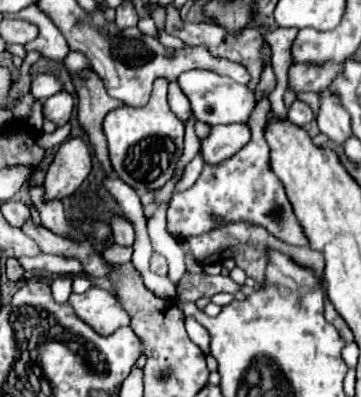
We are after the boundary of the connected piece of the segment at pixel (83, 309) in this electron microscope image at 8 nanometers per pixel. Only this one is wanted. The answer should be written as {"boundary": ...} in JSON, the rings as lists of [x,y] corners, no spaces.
{"boundary":[[[88,288],[84,294],[72,294],[68,304],[74,308],[78,318],[92,326],[98,334],[112,334],[120,326],[130,324],[130,316],[122,310],[120,302],[112,292],[102,288]]]}

